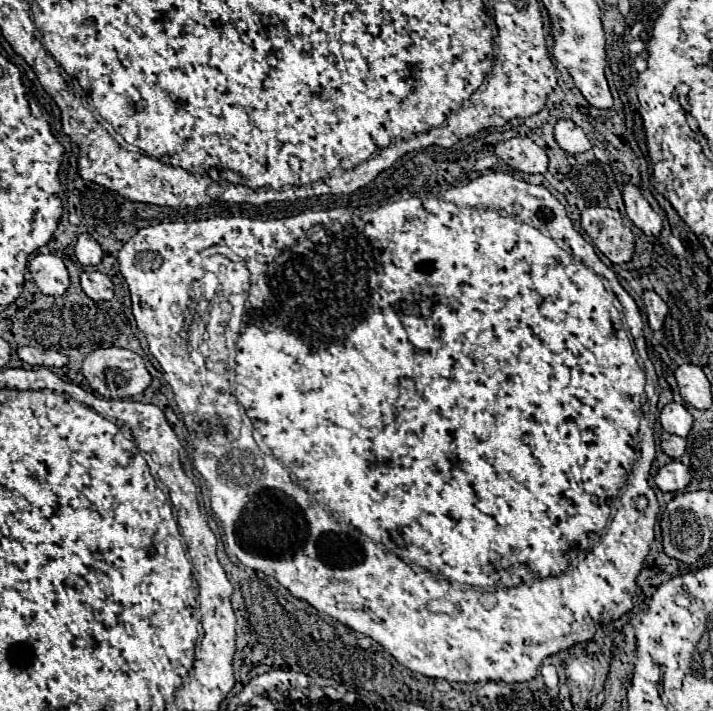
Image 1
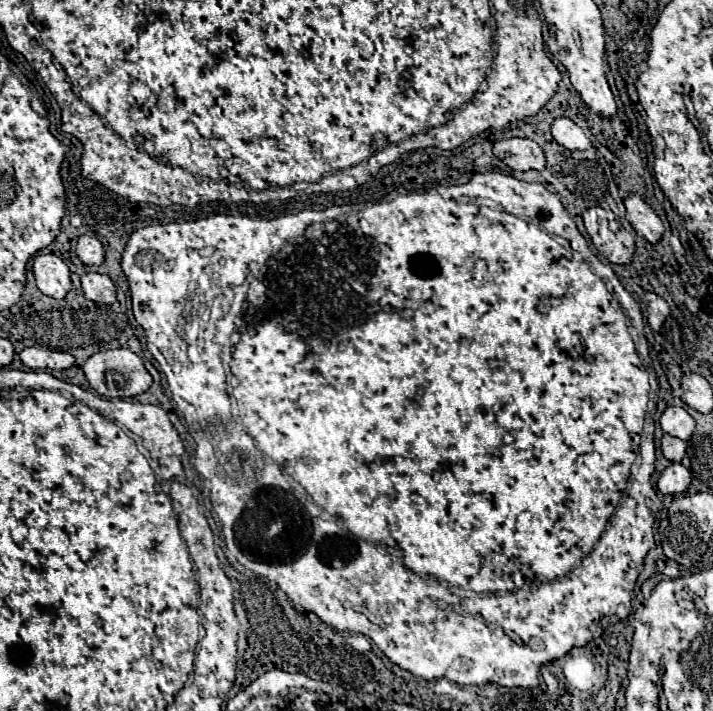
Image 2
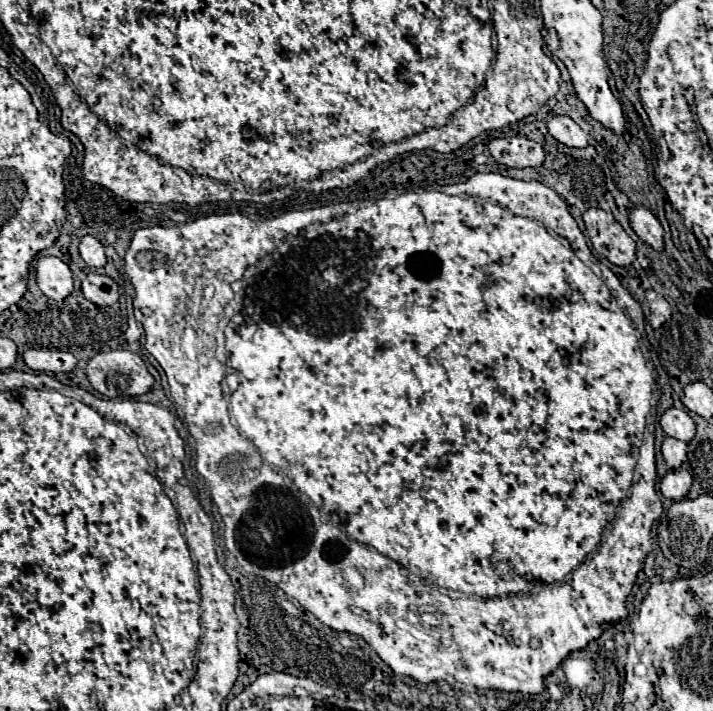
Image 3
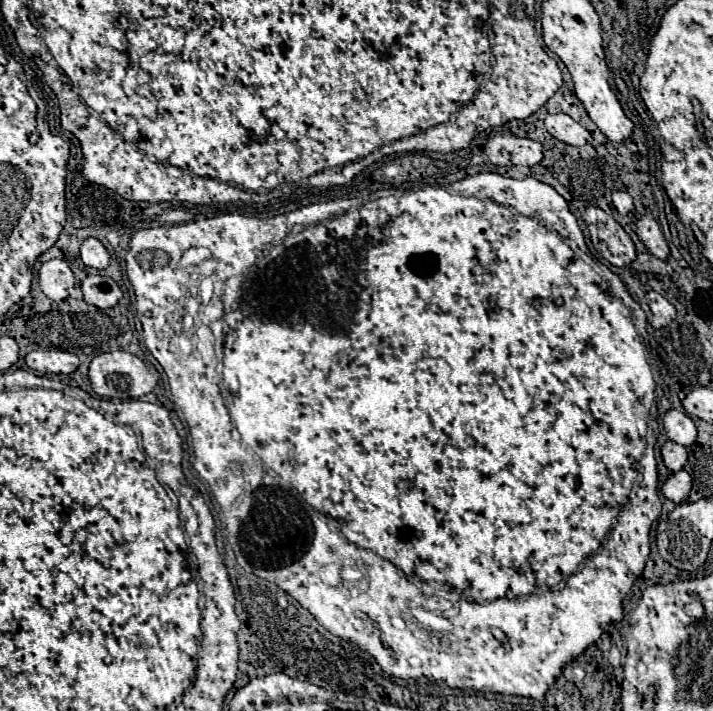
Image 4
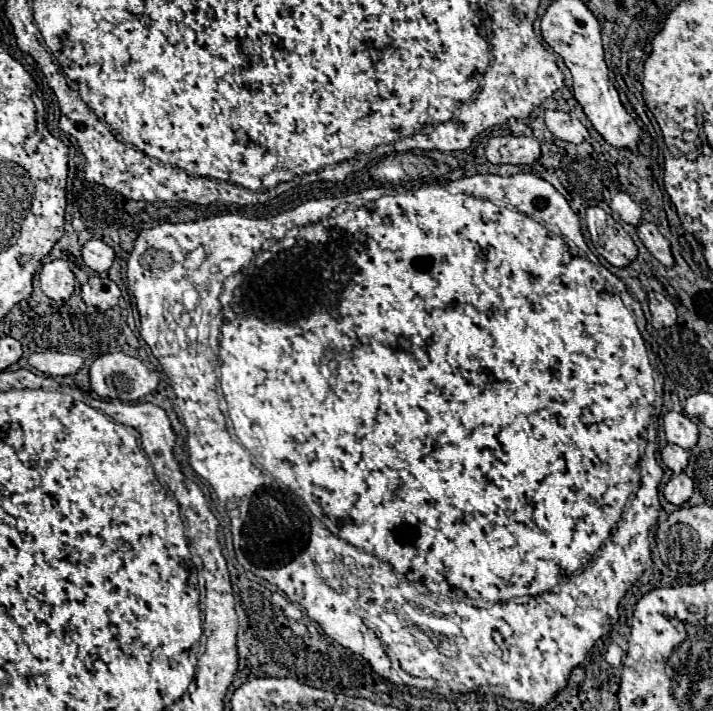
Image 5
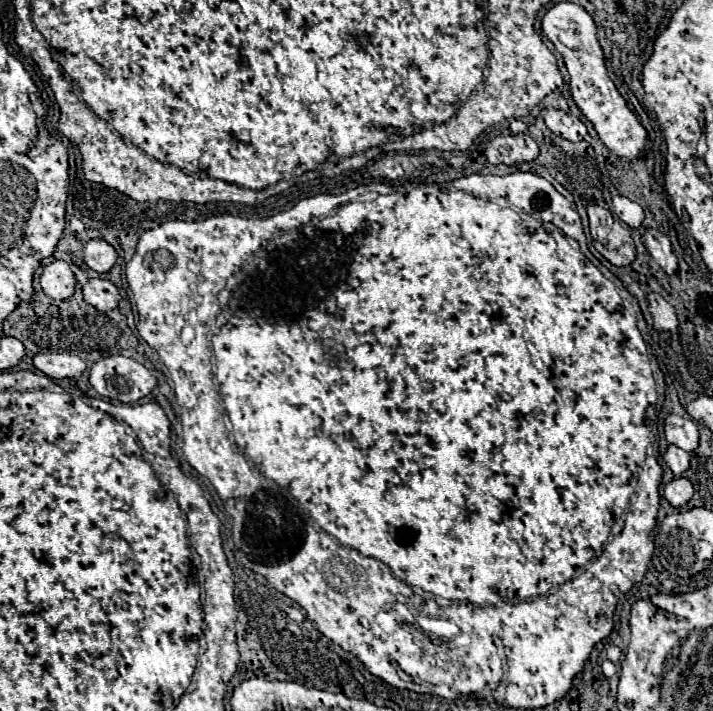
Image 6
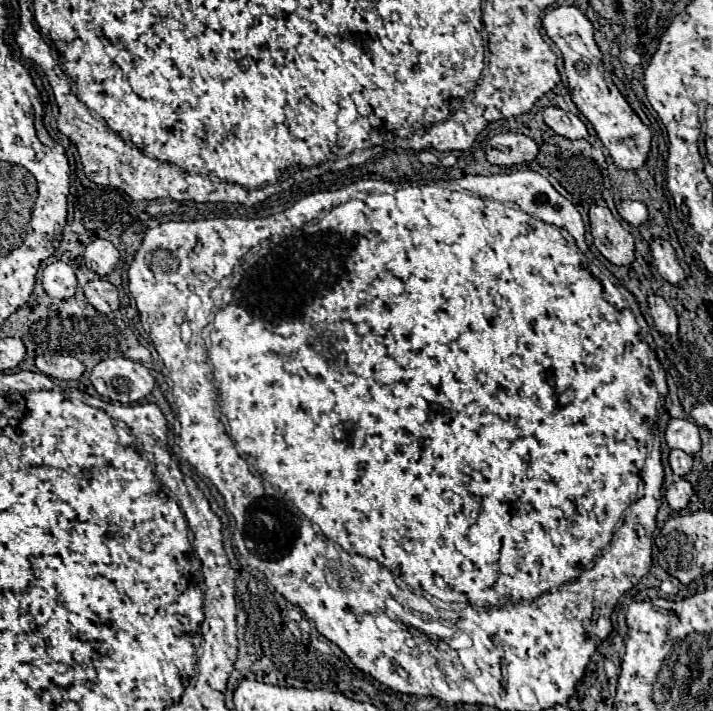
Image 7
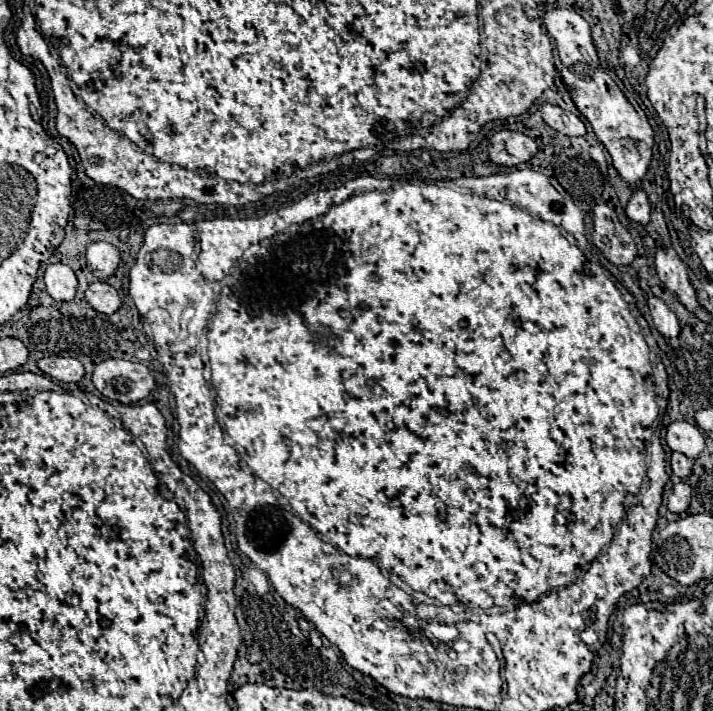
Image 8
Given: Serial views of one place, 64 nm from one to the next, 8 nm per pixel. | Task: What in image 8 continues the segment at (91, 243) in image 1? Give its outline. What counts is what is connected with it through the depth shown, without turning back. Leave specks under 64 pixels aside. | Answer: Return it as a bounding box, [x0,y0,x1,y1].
[86,242,120,278]

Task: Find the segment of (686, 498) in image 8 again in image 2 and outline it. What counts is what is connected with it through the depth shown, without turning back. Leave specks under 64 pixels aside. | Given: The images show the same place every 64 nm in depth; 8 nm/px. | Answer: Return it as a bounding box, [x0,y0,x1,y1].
[656,464,692,494]

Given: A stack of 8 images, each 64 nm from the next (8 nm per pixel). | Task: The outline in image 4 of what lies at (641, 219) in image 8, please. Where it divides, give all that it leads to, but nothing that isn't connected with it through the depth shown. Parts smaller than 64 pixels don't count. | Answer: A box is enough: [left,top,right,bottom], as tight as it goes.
[612,191,635,215]

